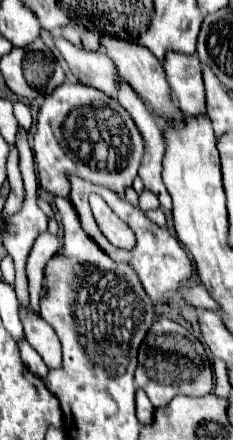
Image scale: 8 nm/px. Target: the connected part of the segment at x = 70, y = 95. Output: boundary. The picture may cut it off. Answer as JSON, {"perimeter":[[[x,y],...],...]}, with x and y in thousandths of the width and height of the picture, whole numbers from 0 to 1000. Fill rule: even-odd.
{"perimeter":[[[262,191],[227,205],[159,259],[159,305],[150,305],[150,377],[176,427],[227,445],[296,445],[288,391],[459,423],[528,450],[536,427],[571,418],[588,382],[614,355],[614,318],[588,286],[519,245],[519,236],[425,205],[356,191]],[[305,268],[305,300],[288,305],[279,277]]]}

